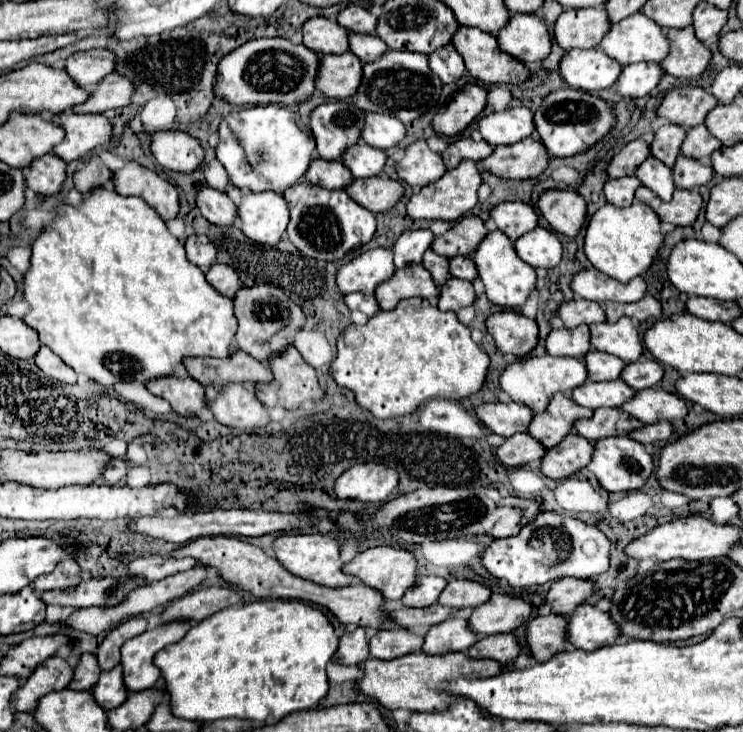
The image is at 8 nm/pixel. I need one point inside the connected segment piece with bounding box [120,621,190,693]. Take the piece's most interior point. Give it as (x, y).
(139, 672)

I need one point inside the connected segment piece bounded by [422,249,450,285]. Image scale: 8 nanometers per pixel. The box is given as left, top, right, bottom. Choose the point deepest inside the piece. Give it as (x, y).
(438, 266)

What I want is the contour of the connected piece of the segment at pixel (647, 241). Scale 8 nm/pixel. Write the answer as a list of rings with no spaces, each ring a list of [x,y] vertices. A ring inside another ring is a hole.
[[[634,201],[630,207],[614,207],[606,203],[600,207],[586,229],[586,257],[588,261],[608,277],[614,277],[620,283],[630,281],[632,277],[644,275],[654,257],[658,255],[658,249],[662,247],[664,233],[660,229],[660,219],[648,205]]]

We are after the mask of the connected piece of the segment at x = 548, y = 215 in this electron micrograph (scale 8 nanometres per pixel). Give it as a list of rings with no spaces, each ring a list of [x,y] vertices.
[[[550,189],[540,195],[538,209],[552,229],[574,239],[586,221],[586,201],[576,191]]]

